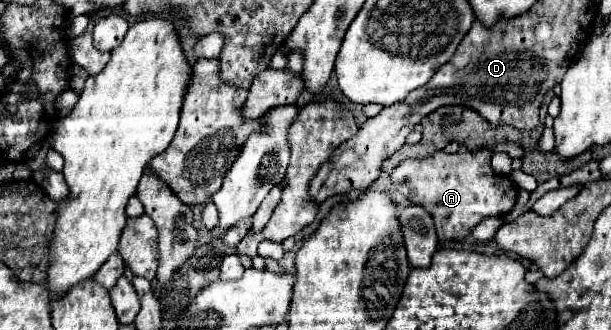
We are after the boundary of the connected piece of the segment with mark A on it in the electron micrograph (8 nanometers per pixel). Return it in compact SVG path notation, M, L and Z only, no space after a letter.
M484 147L478 151L458 151L454 155L436 151L424 159L406 159L394 169L392 187L408 197L410 203L424 207L438 231L440 245L460 241L468 237L474 227L486 217L502 217L512 211L518 199L518 187L508 175L498 175L490 167L492 149Z

